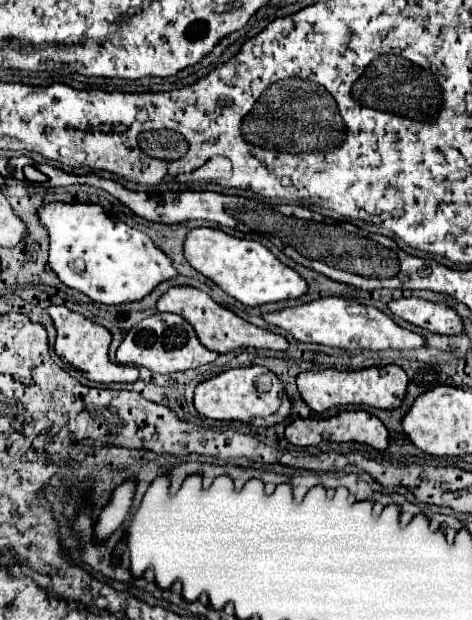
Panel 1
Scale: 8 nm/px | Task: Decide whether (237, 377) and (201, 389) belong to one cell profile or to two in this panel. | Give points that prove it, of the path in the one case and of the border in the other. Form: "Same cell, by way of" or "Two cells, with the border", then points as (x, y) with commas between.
Same cell, by way of (218, 381)

